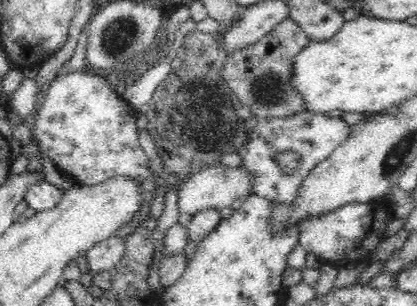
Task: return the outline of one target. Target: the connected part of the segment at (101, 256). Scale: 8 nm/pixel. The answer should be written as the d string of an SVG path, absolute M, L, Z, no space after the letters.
M113 236L91 247L85 253L85 259L90 271L96 273L113 271L115 264L121 261L123 255L125 255L125 239Z

